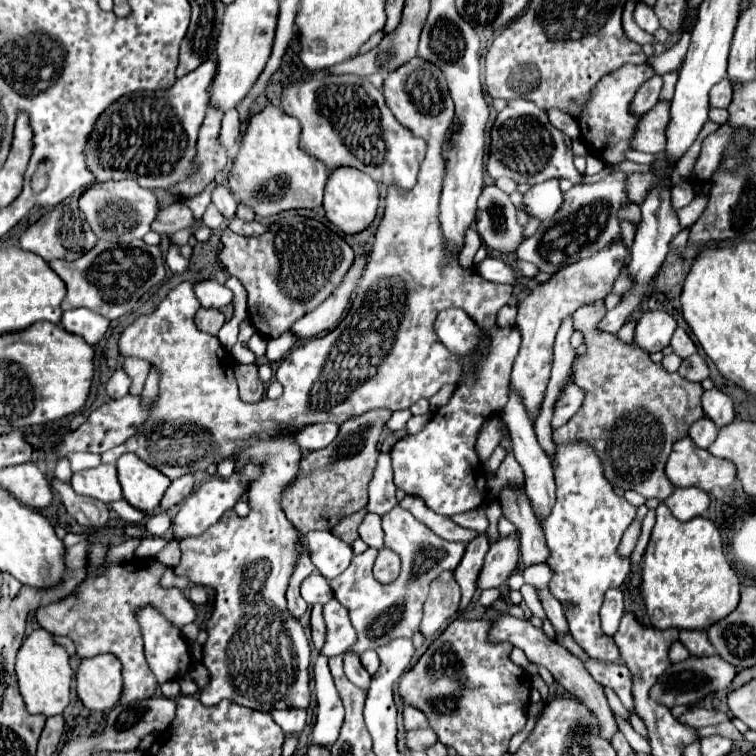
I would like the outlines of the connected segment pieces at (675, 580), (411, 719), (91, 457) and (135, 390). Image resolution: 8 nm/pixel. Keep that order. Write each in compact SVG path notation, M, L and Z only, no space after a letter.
M659 502L657 524L641 566L641 596L651 624L659 630L707 630L739 604L739 576L723 554L719 530L707 518L697 516L689 522L681 522L671 514L665 502Z
M405 706L403 708L403 726L405 726L405 730L417 730L417 728L427 728L429 722L421 710L417 710L413 706Z
M73 454L69 456L69 462L73 466L73 472L85 470L85 468L95 468L99 466L99 454Z
M123 358L123 370L133 380L133 384L129 389L130 394L139 394L143 390L143 384L145 384L145 378L149 374L149 368L151 368L151 364L143 362L141 358Z

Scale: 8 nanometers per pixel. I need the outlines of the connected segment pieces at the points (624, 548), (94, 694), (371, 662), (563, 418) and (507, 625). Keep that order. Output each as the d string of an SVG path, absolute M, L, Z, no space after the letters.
M635 520L623 534L623 540L621 540L621 546L619 546L619 554L629 556L637 546L639 534L641 534L641 520Z
M113 654L85 658L77 670L77 694L89 710L111 710L123 692L121 662Z
M367 650L367 652L361 656L361 664L363 664L365 670L373 676L373 674L377 672L377 668L379 668L379 656L377 656L377 652L375 652L375 650Z
M567 386L565 392L561 394L561 398L555 402L555 414L553 414L553 422L551 428L559 428L563 424L569 422L569 418L579 410L583 402L583 390L577 386Z
M501 612L499 618L493 620L493 626L491 626L491 642L511 642L513 646L521 648L525 652L525 656L529 658L529 662L535 662L535 664L543 664L555 678L555 682L559 682L569 694L577 696L581 702L585 702L593 714L597 716L599 720L599 730L601 730L601 736L611 740L611 736L617 732L617 724L615 724L615 718L613 718L613 712L607 704L607 698L605 698L605 692L603 692L603 686L599 686L591 674L587 674L587 670L583 668L581 660L577 656L573 656L569 650L565 650L561 644L557 644L555 640L549 640L545 636L545 632L541 628L535 628L529 620L519 620L511 614L505 614Z

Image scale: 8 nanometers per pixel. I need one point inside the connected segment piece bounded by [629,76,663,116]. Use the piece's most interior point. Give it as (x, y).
(647, 96)

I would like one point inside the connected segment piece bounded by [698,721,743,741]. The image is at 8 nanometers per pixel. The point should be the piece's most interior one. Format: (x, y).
(726, 729)

